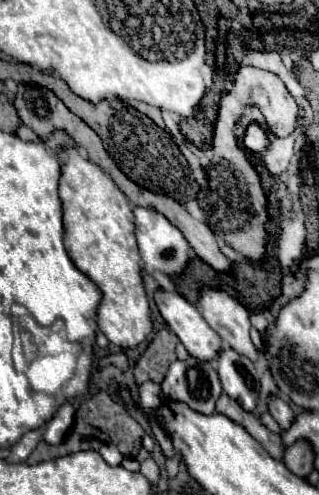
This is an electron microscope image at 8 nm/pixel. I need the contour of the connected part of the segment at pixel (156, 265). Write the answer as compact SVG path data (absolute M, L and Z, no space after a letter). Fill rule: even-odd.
M135 207L135 229L137 229L137 243L139 243L139 253L143 259L143 269L153 275L153 273L163 273L167 277L179 277L185 273L189 261L195 257L191 245L183 237L183 233L171 225L161 213L145 207Z

